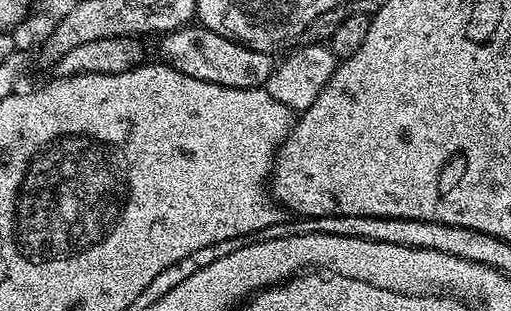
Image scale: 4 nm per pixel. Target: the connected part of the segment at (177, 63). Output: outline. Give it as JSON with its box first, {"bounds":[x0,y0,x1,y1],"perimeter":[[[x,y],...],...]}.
{"bounds":[159,24,278,90],"perimeter":[[[189,24],[183,26],[180,30],[169,30],[167,34],[163,35],[159,39],[160,42],[160,54],[162,57],[163,65],[169,66],[170,68],[174,68],[178,72],[182,72],[186,76],[194,76],[194,80],[206,80],[210,84],[222,84],[226,88],[238,88],[239,90],[254,90],[260,87],[263,87],[265,83],[268,81],[268,77],[276,71],[276,67],[278,65],[277,59],[272,59],[273,56],[267,50],[255,50],[254,48],[250,48],[249,46],[244,46],[240,42],[235,42],[234,40],[230,40],[226,36],[220,36],[218,32],[210,32],[210,28],[206,28],[205,26],[199,24]]]}

